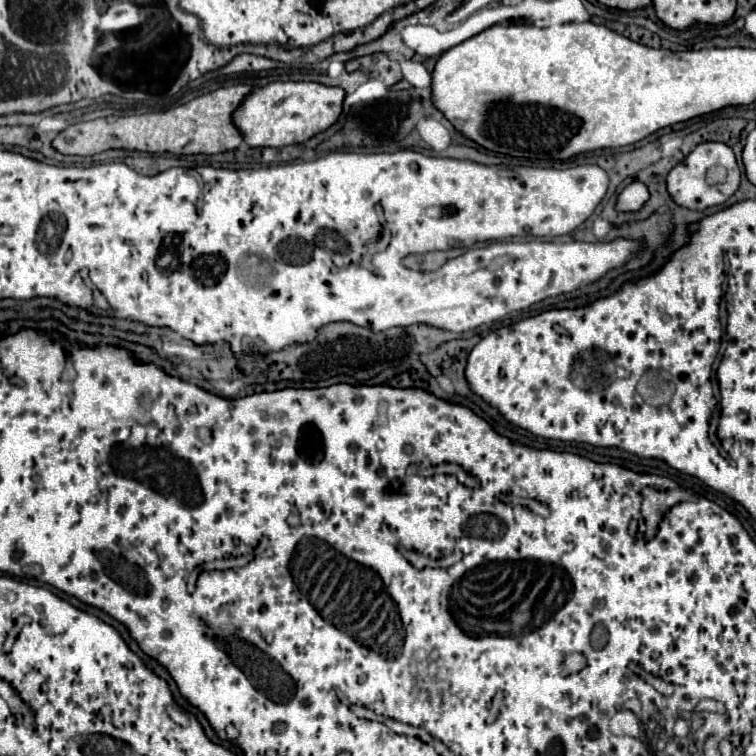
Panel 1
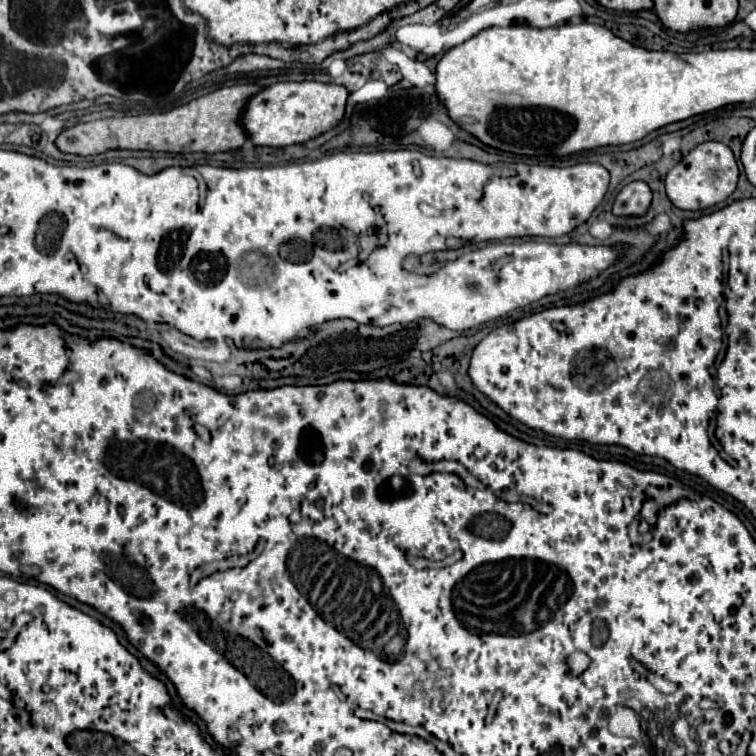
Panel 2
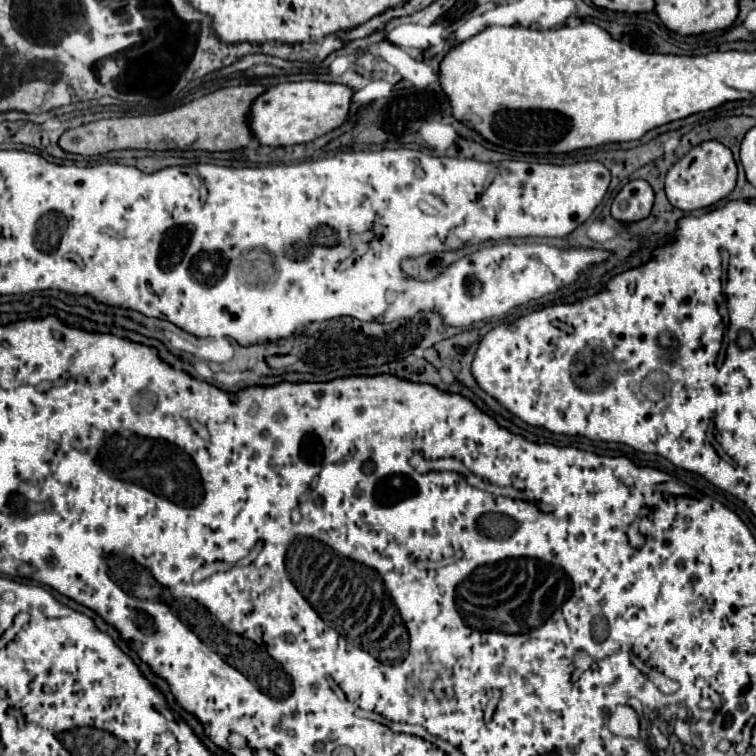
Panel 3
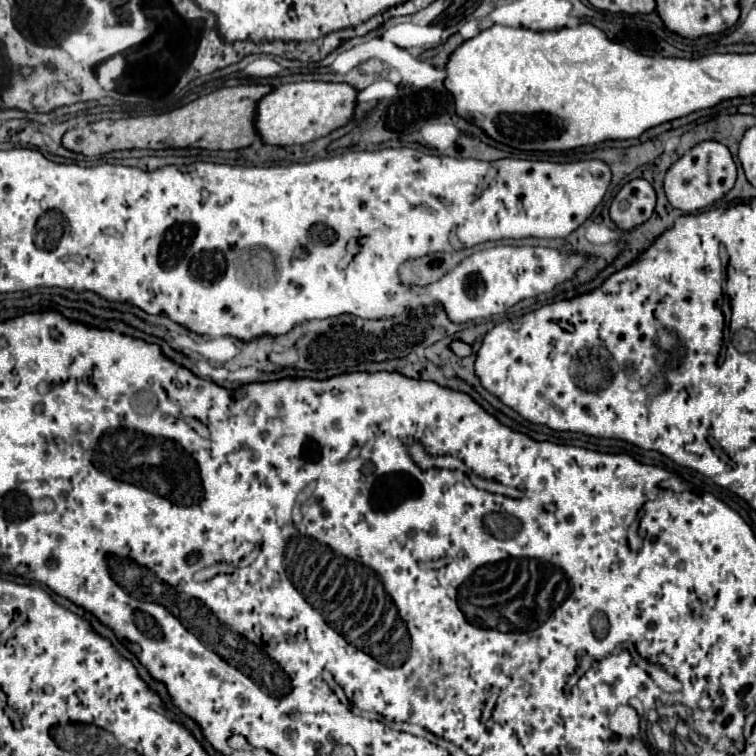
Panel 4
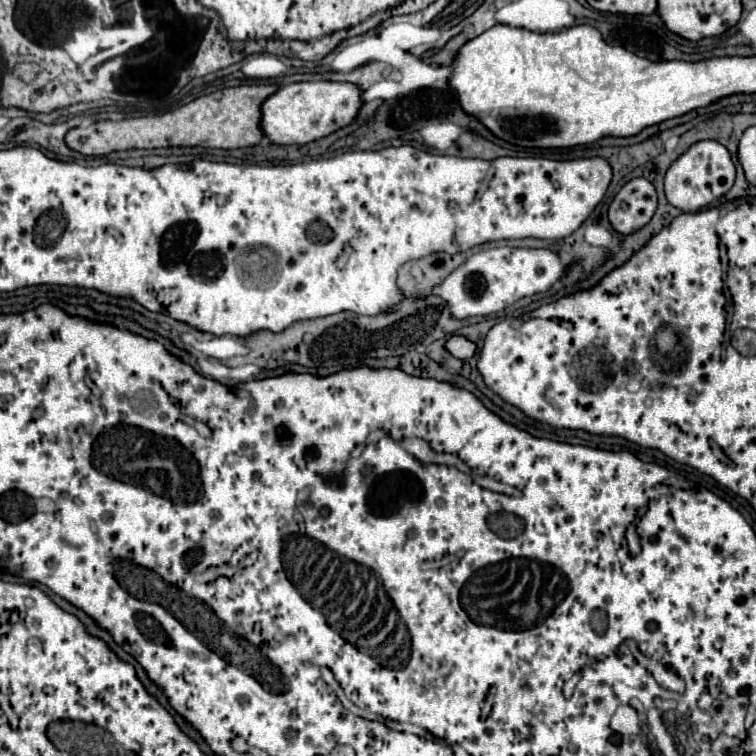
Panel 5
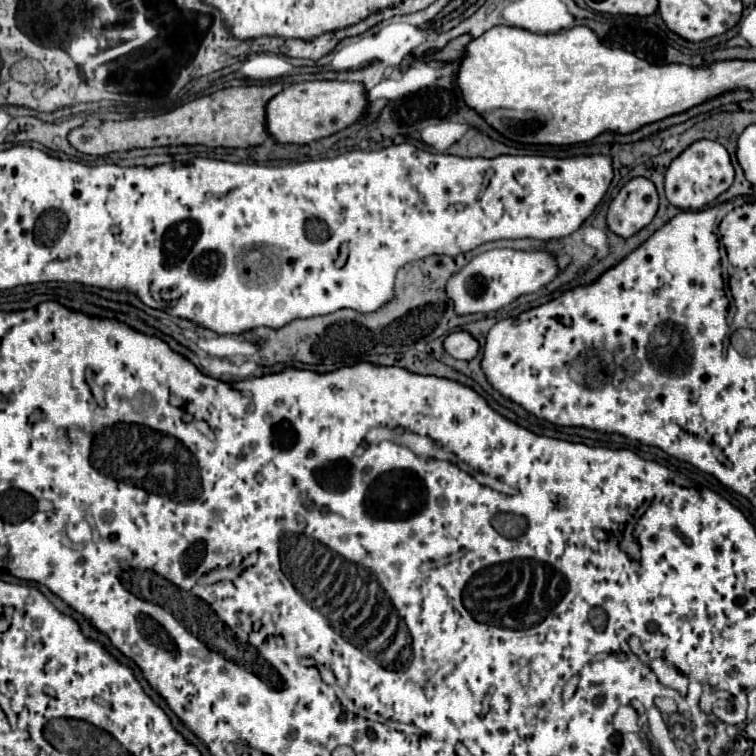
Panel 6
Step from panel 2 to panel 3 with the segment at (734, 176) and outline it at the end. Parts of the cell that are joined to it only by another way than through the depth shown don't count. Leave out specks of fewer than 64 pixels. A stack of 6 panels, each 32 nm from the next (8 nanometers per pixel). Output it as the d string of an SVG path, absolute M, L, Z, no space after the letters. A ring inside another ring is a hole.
M702 142L670 168L670 172L666 174L666 196L672 206L684 212L702 210L724 200L734 190L736 176L738 168L730 148L720 142Z

